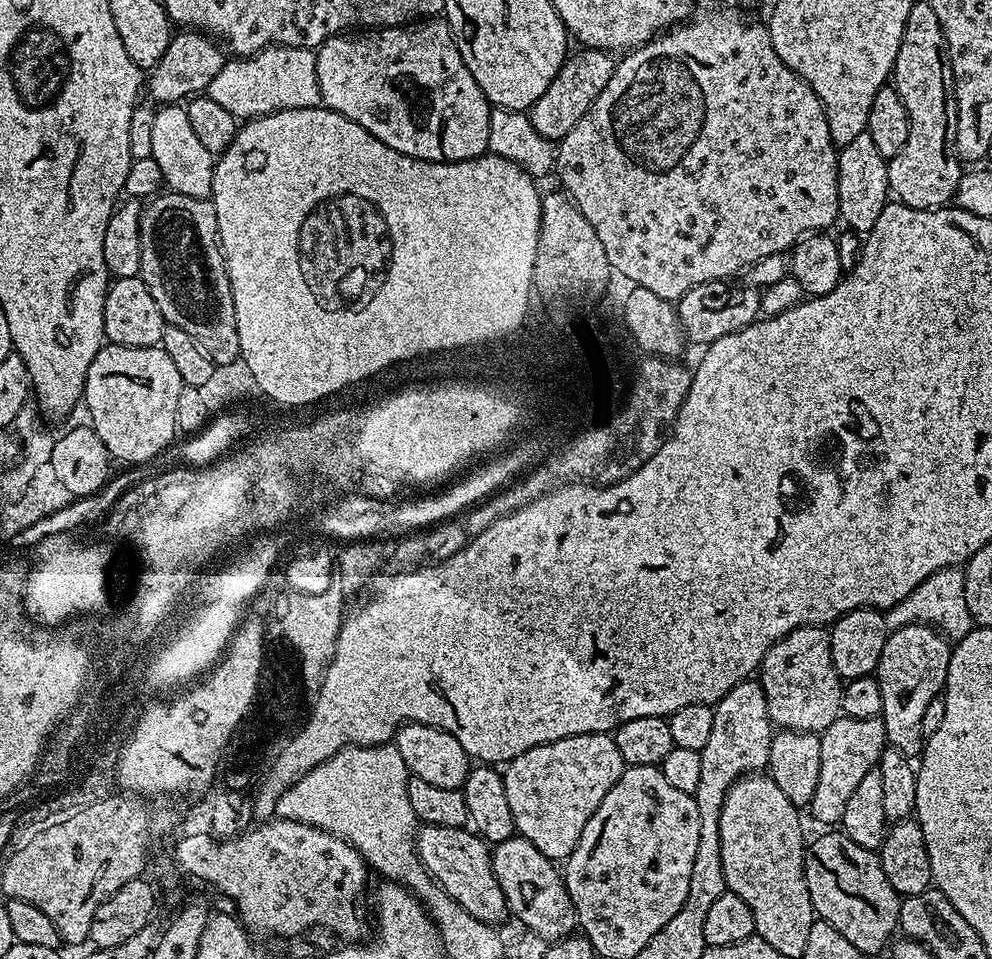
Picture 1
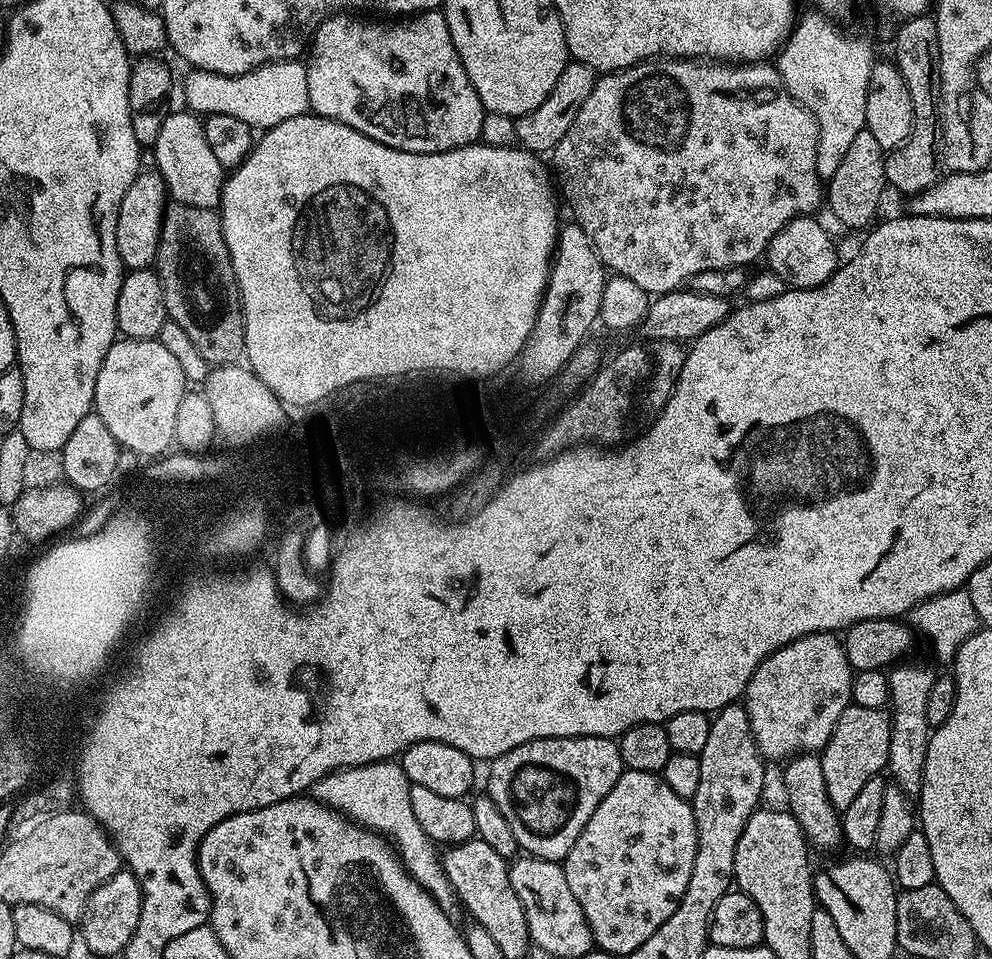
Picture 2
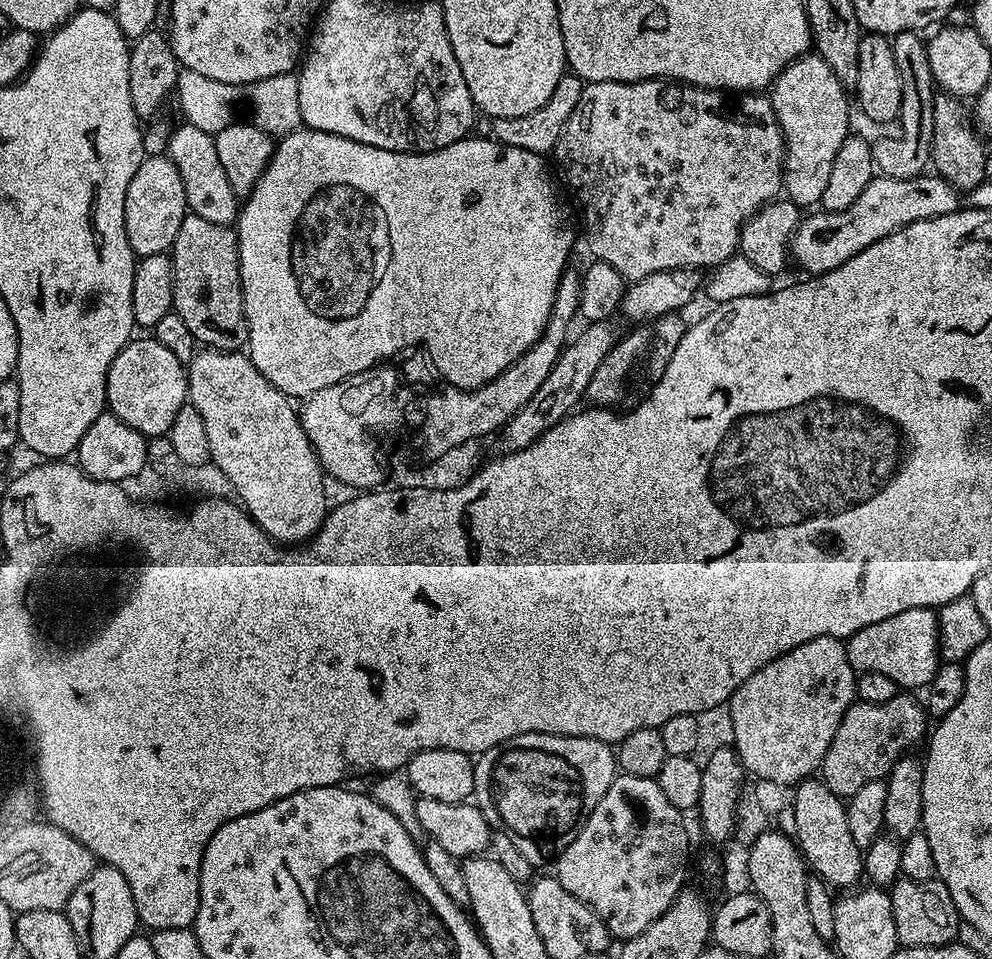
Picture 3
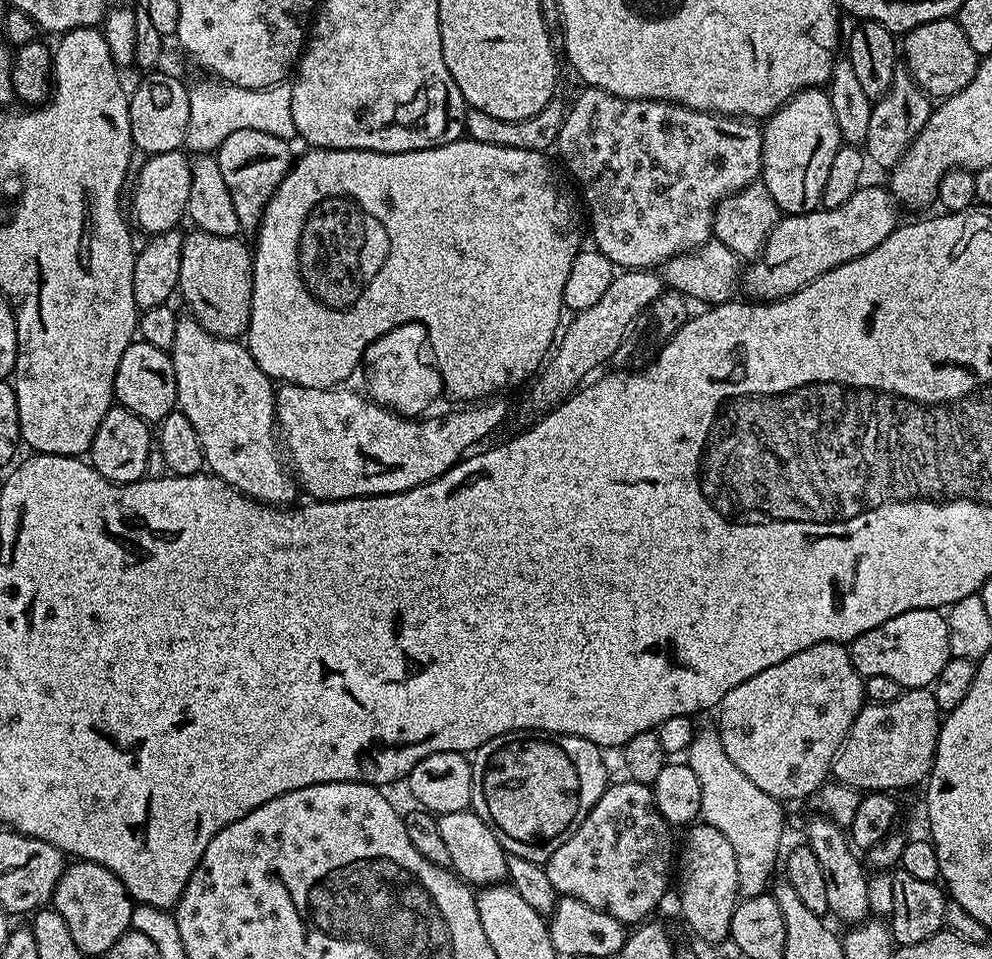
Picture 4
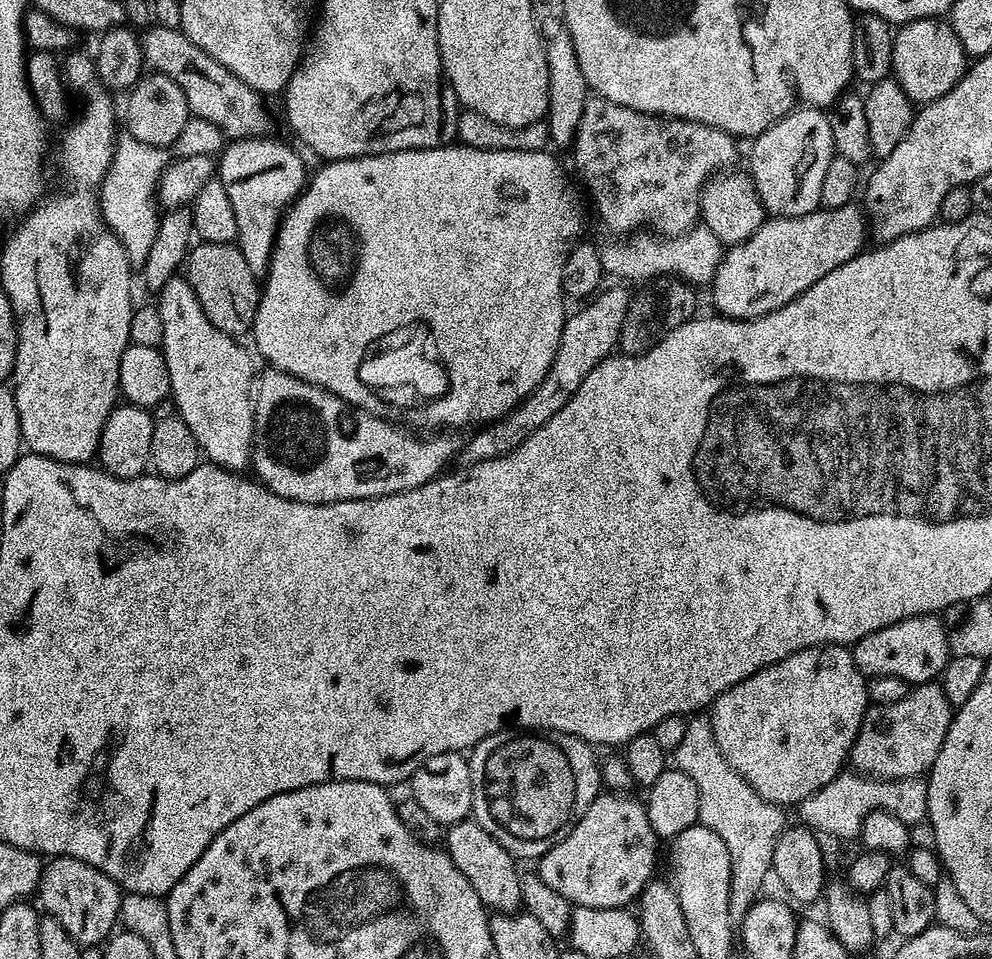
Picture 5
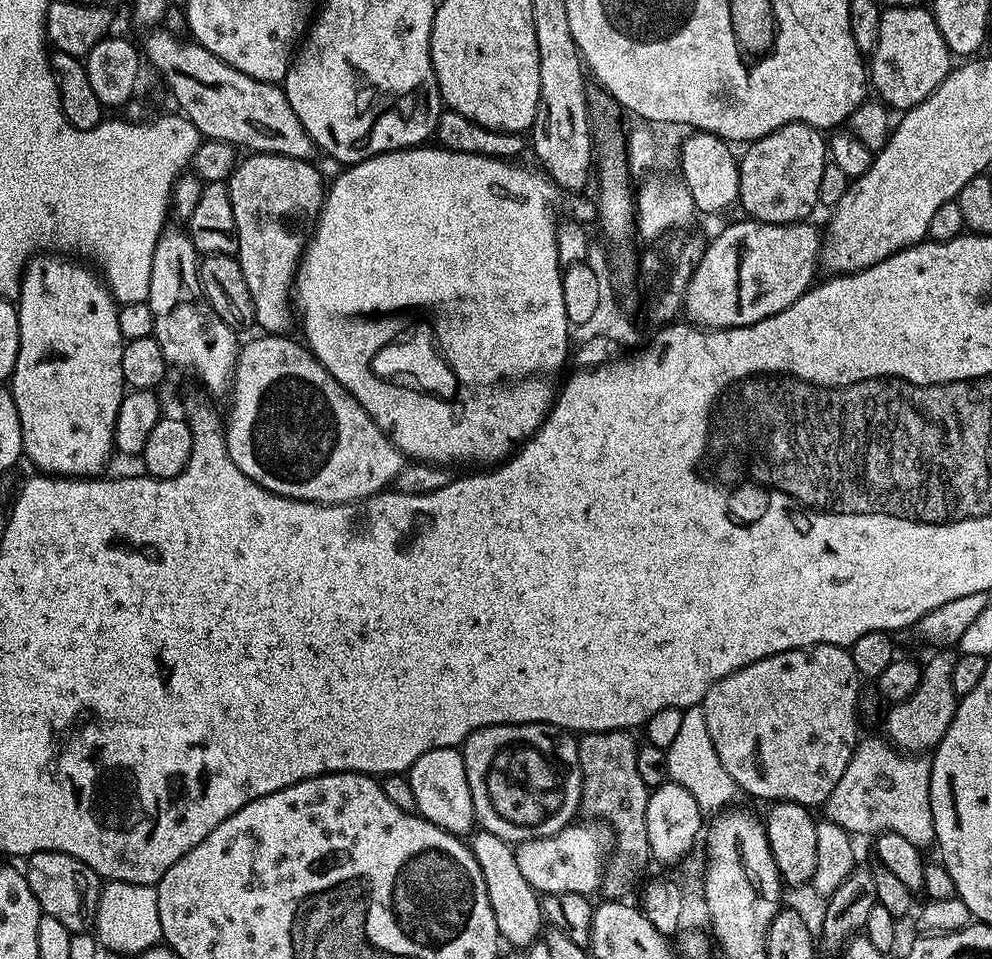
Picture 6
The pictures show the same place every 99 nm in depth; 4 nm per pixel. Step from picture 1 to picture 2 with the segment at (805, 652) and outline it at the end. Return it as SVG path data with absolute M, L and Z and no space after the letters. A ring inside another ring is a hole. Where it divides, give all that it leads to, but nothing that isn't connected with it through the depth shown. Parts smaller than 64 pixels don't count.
M835 632L806 634L793 644L782 646L777 652L767 656L758 666L758 670L754 670L742 697L760 755L769 761L784 762L794 756L816 754L823 750L828 744L830 734L834 734L838 718L842 718L842 714L852 703L853 675L854 669L846 658L843 639Z

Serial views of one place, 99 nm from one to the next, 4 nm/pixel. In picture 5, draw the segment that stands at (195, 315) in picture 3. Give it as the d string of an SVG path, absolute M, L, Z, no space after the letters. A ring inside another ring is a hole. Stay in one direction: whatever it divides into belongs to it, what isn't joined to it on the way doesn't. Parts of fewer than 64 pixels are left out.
M222 242L193 243L186 261L187 268L186 279L212 325L233 338L243 337L243 332L251 333L262 288L257 273L250 270L239 246Z

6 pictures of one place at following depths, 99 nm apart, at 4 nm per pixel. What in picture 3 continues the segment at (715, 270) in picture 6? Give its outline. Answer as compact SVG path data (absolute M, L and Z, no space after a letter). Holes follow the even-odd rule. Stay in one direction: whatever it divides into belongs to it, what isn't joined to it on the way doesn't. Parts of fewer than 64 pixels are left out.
M876 174L873 175L872 181L866 186L866 190L862 190L862 194L858 196L858 202L854 202L854 206L837 212L816 210L813 211L816 212L813 216L805 215L792 236L790 256L794 264L797 264L800 268L805 268L808 271L805 273L819 278L824 272L841 268L847 260L854 258L854 254L866 250L866 246L894 234L914 222L922 222L935 216L945 216L951 212L959 212L962 207L962 201L960 201L962 196L958 189L950 182L943 180L939 174L928 175L921 174L909 180L899 180L898 178Z

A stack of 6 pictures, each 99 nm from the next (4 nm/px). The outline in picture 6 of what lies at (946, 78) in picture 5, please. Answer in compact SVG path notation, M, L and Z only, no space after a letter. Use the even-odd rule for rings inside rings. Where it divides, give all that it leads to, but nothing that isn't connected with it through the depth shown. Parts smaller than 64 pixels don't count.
M885 7L881 11L878 42L870 53L870 84L889 109L907 110L921 104L948 77L953 67L954 57L927 7Z

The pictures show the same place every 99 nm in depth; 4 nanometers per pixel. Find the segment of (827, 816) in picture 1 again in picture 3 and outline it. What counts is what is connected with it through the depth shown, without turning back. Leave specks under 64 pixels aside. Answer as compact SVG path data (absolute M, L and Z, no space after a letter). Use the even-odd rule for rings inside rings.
M898 694L890 698L890 702L853 702L849 706L834 734L834 742L830 742L830 750L826 750L826 758L822 765L824 785L833 794L847 798L862 790L866 782L885 779L894 762L911 753L915 749L912 747L920 739L920 743L925 739L930 720L926 715L925 705L921 701L919 704L912 696L915 695Z

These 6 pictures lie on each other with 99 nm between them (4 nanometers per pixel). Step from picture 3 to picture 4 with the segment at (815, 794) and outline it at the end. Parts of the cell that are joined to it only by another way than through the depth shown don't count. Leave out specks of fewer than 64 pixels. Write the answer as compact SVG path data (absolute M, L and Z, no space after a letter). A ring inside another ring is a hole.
M816 814L813 817L808 824L806 844L811 848L814 858L818 858L818 866L822 866L822 882L826 882L826 902L829 913L833 917L836 915L838 919L845 920L845 925L855 926L869 919L870 916L866 898L869 873L862 863L861 857L859 860L855 856L857 853L846 835L845 829L823 814Z

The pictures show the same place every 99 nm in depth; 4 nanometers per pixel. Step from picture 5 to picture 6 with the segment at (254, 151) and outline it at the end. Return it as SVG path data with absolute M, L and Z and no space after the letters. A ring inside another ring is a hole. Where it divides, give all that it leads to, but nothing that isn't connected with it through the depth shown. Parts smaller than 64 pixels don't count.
M248 154L237 163L236 169L228 177L228 197L230 206L234 206L234 226L238 230L238 250L236 256L242 266L242 275L246 277L246 286L254 302L255 327L264 329L268 334L284 334L288 328L288 308L290 312L290 281L301 255L308 246L316 217L326 195L326 180L320 177L315 163L295 160L274 154Z

